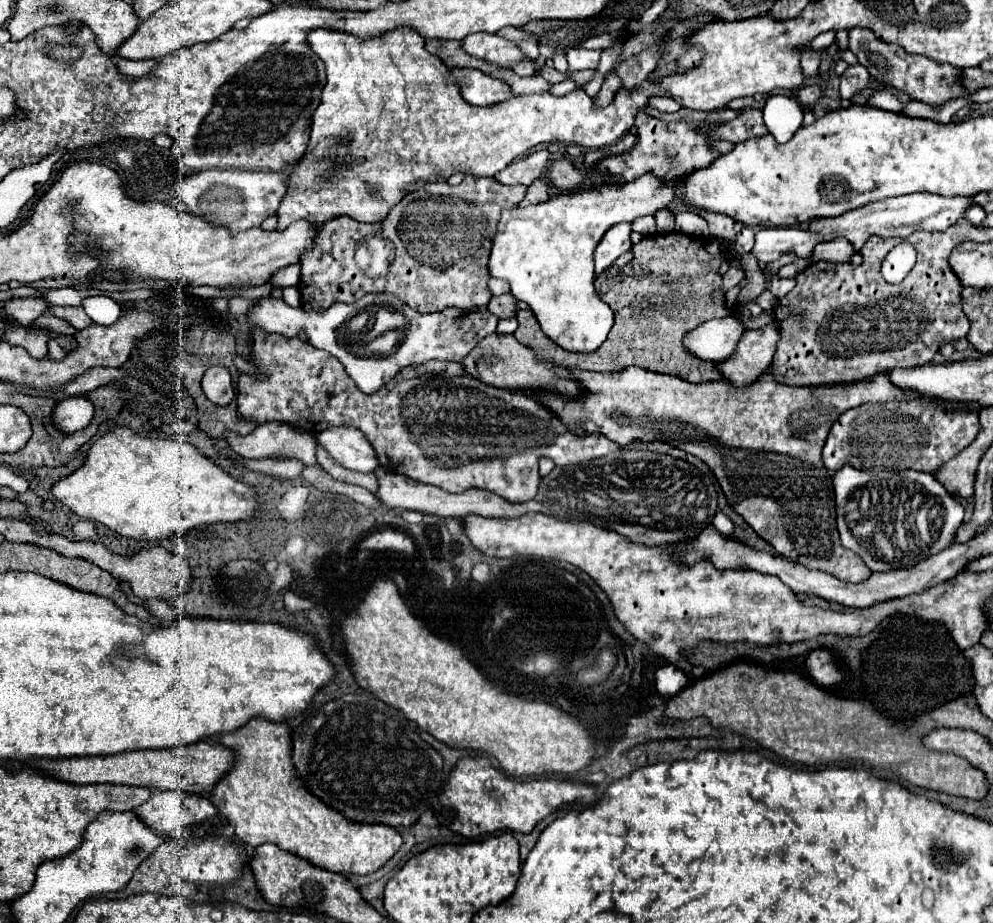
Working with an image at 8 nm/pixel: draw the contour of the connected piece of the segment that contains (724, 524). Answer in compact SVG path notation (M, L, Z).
M718 512L713 518L712 525L724 535L732 535L734 531L733 522L722 512Z

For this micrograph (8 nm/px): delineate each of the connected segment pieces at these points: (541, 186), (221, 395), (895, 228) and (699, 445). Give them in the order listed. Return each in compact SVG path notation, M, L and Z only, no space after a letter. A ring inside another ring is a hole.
M541 177L533 185L529 185L527 195L521 201L521 207L533 205L533 203L541 203L541 201L547 201L547 199L549 199L549 179L547 177Z
M211 367L203 375L203 391L209 401L217 405L227 405L233 399L233 381L225 367Z
M913 193L913 195L903 195L903 197L893 197L885 201L875 201L865 207L853 209L841 217L835 219L819 219L809 225L809 229L819 231L819 233L829 233L829 235L839 235L845 237L847 241L853 243L853 247L859 251L867 237L871 235L881 235L881 237L907 237L915 231L941 231L953 225L957 219L963 217L963 211L973 205L973 199L965 197L939 197L931 193Z
M639 367L625 369L623 373L603 375L573 369L573 377L585 387L585 395L577 399L563 397L545 397L541 399L569 429L583 429L585 433L603 433L617 445L625 447L633 439L641 441L667 441L691 455L697 455L705 461L715 473L723 493L731 507L755 529L759 537L769 541L773 549L795 563L801 563L807 569L825 571L841 581L863 583L869 579L871 571L861 561L861 557L849 549L845 549L839 541L839 533L835 527L835 493L831 485L831 475L827 473L821 461L821 449L825 445L827 433L841 417L841 413L855 409L863 403L889 403L889 401L919 401L923 405L945 405L953 409L969 409L975 403L933 399L921 395L917 391L897 389L887 373L879 373L875 379L857 381L857 383L837 383L837 385L817 385L817 387L791 387L773 379L773 369L769 367L761 379L751 385L735 387L731 381L705 381L701 385L691 385L691 381L681 381L679 377L651 373ZM811 427L811 435L801 429Z

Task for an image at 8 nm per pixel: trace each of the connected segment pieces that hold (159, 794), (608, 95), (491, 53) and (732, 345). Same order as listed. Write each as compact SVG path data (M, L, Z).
M153 791L151 799L135 809L139 819L157 829L171 833L183 825L201 823L219 813L219 809L201 795L185 791Z
M607 73L607 77L605 77L605 83L603 83L603 87L601 87L601 91L599 91L599 95L597 95L597 105L601 105L601 107L605 107L605 105L609 105L611 103L611 99L613 99L613 95L617 93L617 89L621 87L623 83L621 83L621 79L619 77L615 77L613 73Z
M471 33L461 43L463 43L465 53L469 53L477 59L495 63L495 65L509 67L509 65L515 65L521 61L529 61L535 65L535 61L525 57L523 51L515 43L511 43L499 35L493 35L493 33Z
M733 315L711 319L685 337L685 347L701 359L721 363L735 353L745 331L745 325Z

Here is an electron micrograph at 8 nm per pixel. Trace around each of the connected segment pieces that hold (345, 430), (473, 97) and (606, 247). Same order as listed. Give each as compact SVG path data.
M329 427L317 435L317 441L329 457L345 469L373 471L379 465L377 455L365 435L353 427Z
M451 67L448 69L449 75L455 79L459 89L463 91L463 99L471 105L495 105L505 99L509 99L511 87L503 79L497 79L489 73L483 73L479 69L461 69L461 67Z
M619 223L603 235L595 251L595 273L599 273L601 269L605 271L619 255L631 251L631 233L631 223Z

